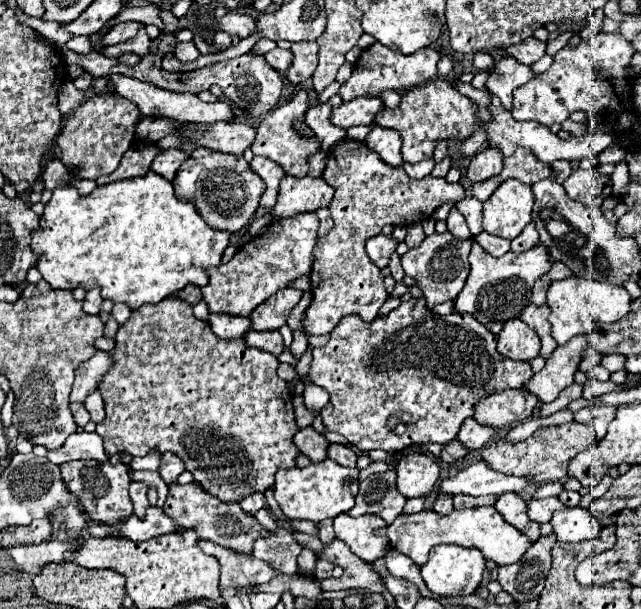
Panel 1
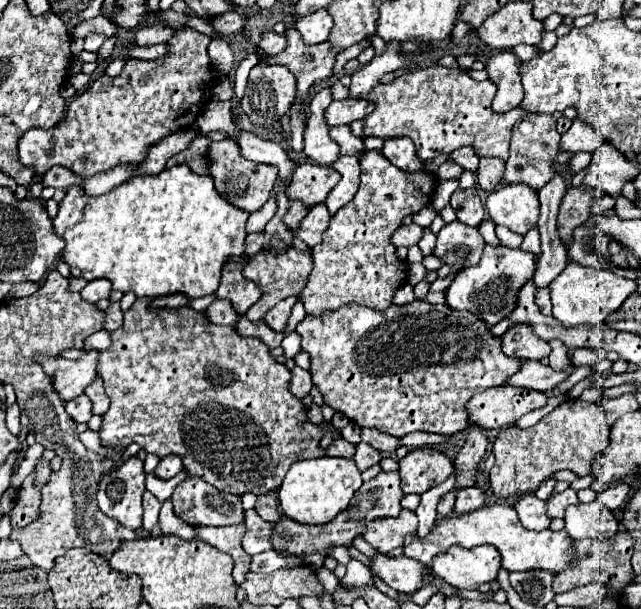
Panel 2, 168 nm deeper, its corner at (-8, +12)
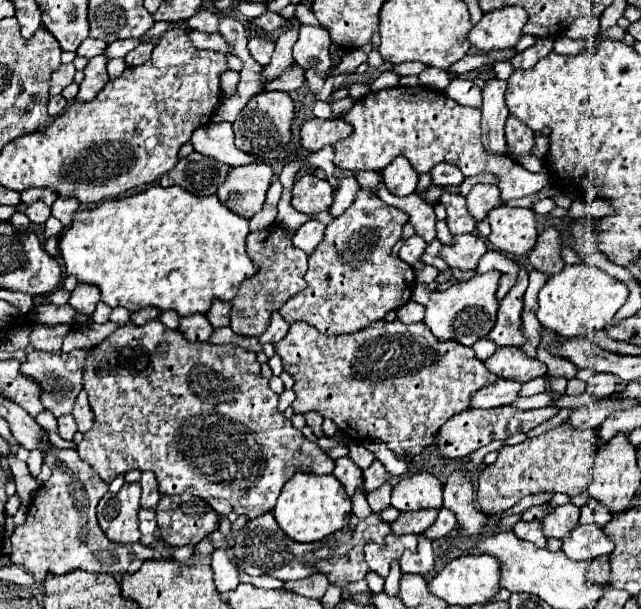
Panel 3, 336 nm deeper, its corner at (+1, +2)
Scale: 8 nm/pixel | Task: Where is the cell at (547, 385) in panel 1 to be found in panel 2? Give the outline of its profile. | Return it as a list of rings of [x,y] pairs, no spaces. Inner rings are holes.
[[[526,360],[526,362],[522,362],[520,370],[508,378],[506,384],[546,392],[546,390],[552,390],[554,386],[558,386],[564,378],[568,378],[572,370],[574,370],[574,366],[570,366],[564,372],[556,372],[550,366],[544,366],[542,362]]]

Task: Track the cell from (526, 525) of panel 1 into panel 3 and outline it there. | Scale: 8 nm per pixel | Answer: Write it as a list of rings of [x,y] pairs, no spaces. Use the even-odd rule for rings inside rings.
[[[519,520],[519,522],[513,526],[513,532],[517,534],[517,538],[529,540],[529,542],[533,542],[535,546],[545,548],[545,536],[543,536],[543,526],[541,526],[541,522],[525,522],[525,520]]]

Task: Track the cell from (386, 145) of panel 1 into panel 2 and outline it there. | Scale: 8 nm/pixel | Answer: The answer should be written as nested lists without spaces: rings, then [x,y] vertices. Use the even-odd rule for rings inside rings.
[[[398,138],[398,140],[386,140],[382,154],[396,166],[402,168],[404,172],[416,172],[422,170],[424,164],[416,156],[416,148],[412,140],[408,138]]]

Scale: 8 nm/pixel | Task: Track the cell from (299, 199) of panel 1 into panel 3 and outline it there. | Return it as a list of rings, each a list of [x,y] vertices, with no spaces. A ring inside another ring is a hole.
[[[305,174],[295,180],[293,186],[293,208],[303,214],[317,214],[331,206],[331,184],[325,178]]]

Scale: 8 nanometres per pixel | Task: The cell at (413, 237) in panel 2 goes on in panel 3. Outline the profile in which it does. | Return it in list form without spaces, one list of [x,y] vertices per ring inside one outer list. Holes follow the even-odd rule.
[[[411,236],[411,238],[403,240],[403,244],[399,248],[399,258],[413,266],[415,262],[419,262],[425,246],[427,246],[427,242],[421,236]]]

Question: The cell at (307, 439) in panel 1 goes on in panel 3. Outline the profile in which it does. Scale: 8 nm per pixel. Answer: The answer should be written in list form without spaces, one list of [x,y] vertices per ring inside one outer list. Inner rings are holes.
[[[337,458],[335,460],[335,470],[333,476],[343,482],[343,486],[347,486],[347,492],[353,496],[353,492],[357,488],[363,486],[363,476],[361,476],[361,468],[357,464],[353,464],[351,458]]]

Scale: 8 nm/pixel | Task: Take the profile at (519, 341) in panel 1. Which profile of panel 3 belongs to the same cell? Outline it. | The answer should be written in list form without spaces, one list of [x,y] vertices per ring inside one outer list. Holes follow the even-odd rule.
[[[515,346],[497,348],[495,354],[485,360],[485,366],[501,378],[515,378],[519,382],[527,382],[535,376],[547,376],[547,366],[543,366],[543,362],[527,356]]]

